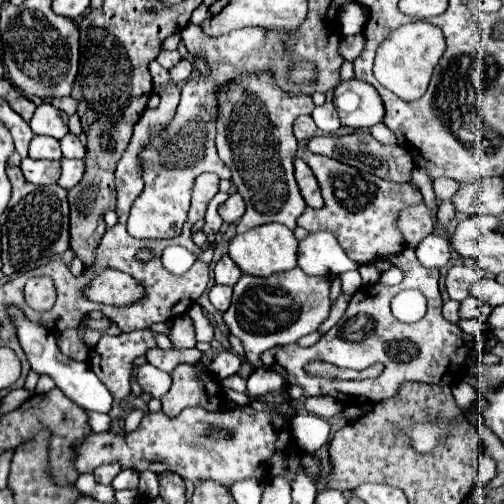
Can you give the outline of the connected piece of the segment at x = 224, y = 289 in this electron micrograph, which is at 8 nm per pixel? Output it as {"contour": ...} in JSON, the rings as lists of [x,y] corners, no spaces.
{"contour":[[[215,284],[215,286],[209,290],[209,300],[211,300],[211,304],[213,304],[217,310],[225,312],[225,310],[229,308],[229,304],[231,304],[231,288],[229,288],[229,286],[219,286],[219,284]]]}

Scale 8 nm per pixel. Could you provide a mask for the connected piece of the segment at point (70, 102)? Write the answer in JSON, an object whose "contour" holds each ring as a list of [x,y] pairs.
{"contour":[[[67,96],[67,98],[53,98],[51,104],[57,106],[57,108],[61,108],[61,110],[67,112],[67,114],[73,114],[73,112],[77,110],[77,102],[75,102],[71,96]]]}

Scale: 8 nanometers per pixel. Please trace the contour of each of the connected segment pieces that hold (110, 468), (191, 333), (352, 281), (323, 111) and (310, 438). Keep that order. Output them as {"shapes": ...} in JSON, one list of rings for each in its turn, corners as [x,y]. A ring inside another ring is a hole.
{"shapes":[[[[105,464],[105,466],[99,466],[97,472],[93,472],[93,476],[95,476],[95,480],[97,480],[99,484],[109,486],[111,480],[113,480],[119,472],[121,472],[121,466],[119,466],[119,464]]],[[[182,314],[176,317],[169,339],[175,349],[195,348],[197,340],[193,322],[188,315]]],[[[357,270],[347,271],[345,274],[341,274],[341,278],[343,278],[343,290],[345,292],[353,292],[361,286],[361,276]]],[[[325,102],[323,106],[317,106],[317,108],[313,110],[311,118],[315,120],[317,128],[323,130],[325,134],[333,134],[333,132],[341,126],[339,116],[337,116],[337,110],[335,110],[335,106],[333,106],[331,102]]],[[[297,414],[289,420],[291,436],[301,446],[301,450],[313,454],[317,452],[329,438],[329,422],[315,414]]]]}

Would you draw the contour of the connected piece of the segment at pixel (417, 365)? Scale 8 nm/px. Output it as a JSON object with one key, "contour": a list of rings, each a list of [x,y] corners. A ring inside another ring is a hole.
{"contour":[[[406,247],[401,252],[389,256],[392,265],[402,269],[405,278],[397,286],[361,286],[357,294],[353,296],[347,312],[341,318],[341,326],[331,328],[327,334],[321,336],[321,340],[309,348],[303,348],[299,344],[271,348],[269,352],[261,354],[261,362],[265,368],[279,370],[287,376],[289,384],[299,384],[305,390],[305,396],[333,396],[341,400],[343,404],[369,404],[369,402],[381,402],[385,398],[391,398],[397,394],[399,386],[405,380],[419,380],[437,384],[441,376],[447,372],[451,354],[455,354],[463,346],[463,332],[457,324],[447,322],[441,316],[441,294],[439,294],[439,270],[429,270],[419,264],[415,255],[415,249]],[[407,288],[417,288],[427,298],[427,314],[415,322],[415,324],[403,324],[391,314],[391,298]],[[309,362],[327,362],[339,368],[355,368],[363,370],[375,362],[383,362],[385,370],[377,378],[369,380],[339,380],[339,378],[319,378],[311,376],[305,366]]]}

